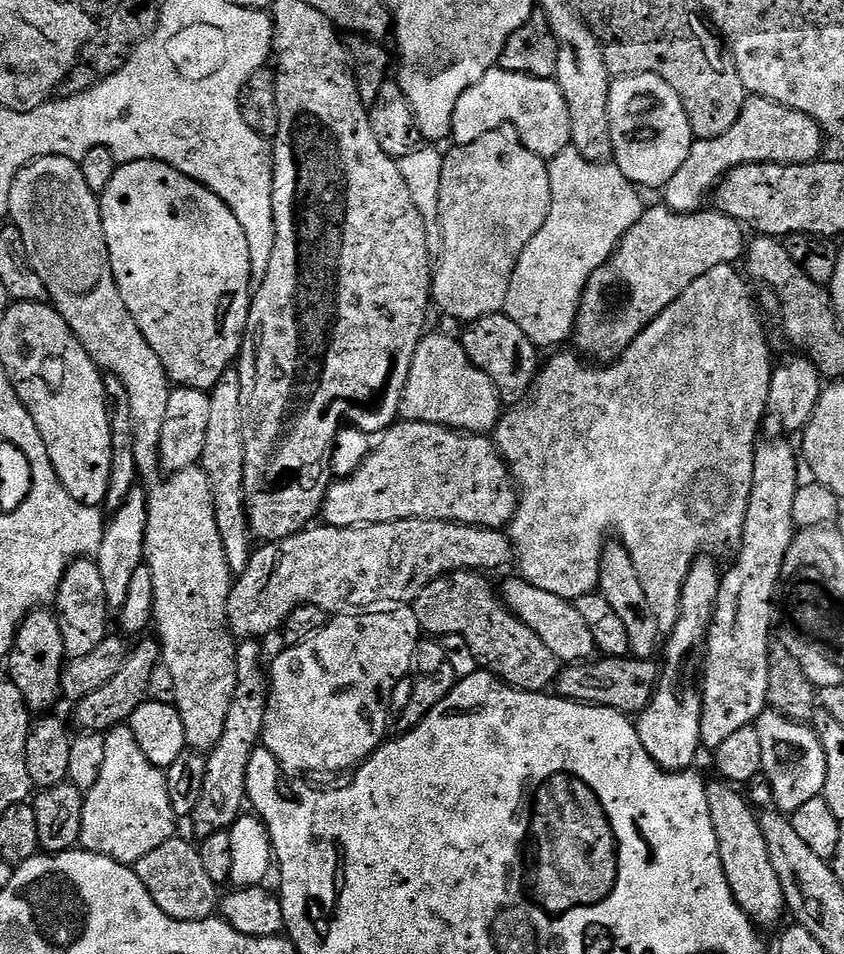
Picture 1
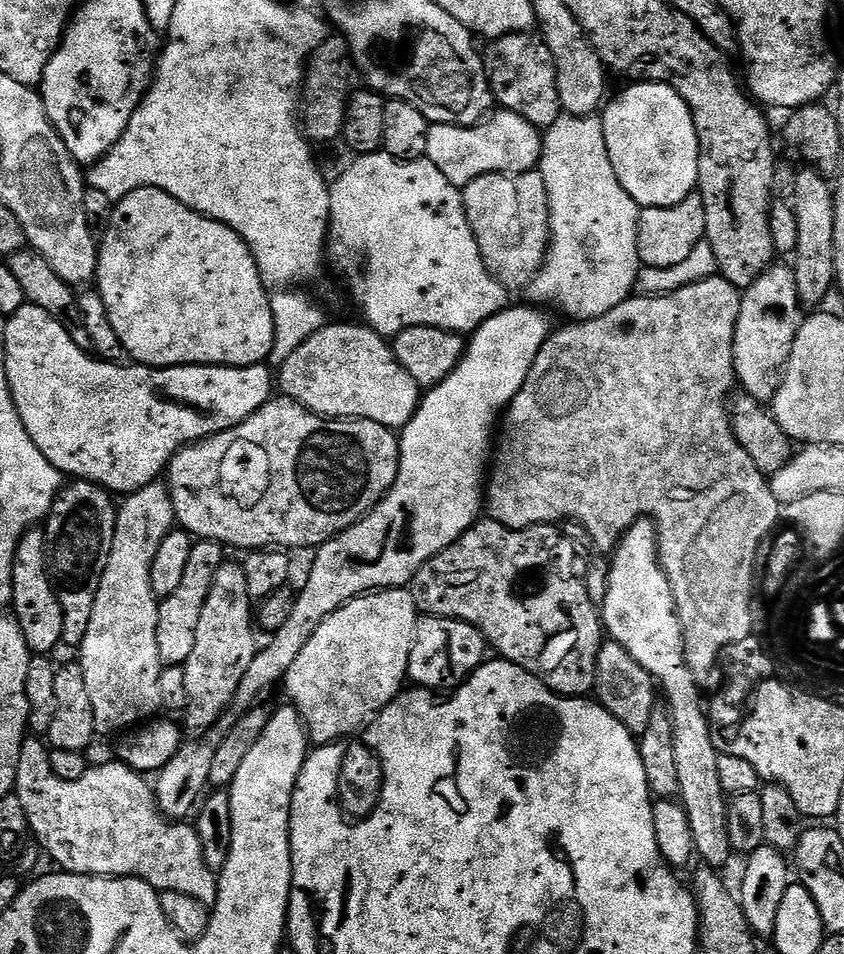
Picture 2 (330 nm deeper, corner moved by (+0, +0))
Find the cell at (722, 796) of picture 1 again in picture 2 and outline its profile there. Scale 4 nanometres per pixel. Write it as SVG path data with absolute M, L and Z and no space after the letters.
M645 518L635 520L628 531L620 538L610 556L608 570L608 589L602 605L602 624L607 635L615 643L623 646L642 666L652 675L653 681L658 685L659 691L668 701L666 707L672 714L672 729L674 730L674 755L678 761L678 782L680 783L679 799L682 801L686 814L690 818L690 830L694 834L696 856L707 867L715 870L722 869L728 860L728 855L733 855L730 838L727 837L727 803L722 786L718 782L718 753L708 725L709 713L706 704L700 701L701 685L688 669L684 657L684 631L676 613L674 594L670 590L670 582L660 564L660 550L656 547L656 526L651 520Z

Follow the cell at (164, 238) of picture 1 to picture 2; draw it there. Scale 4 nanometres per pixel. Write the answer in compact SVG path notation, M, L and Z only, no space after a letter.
M139 188L126 198L115 201L112 209L112 221L98 244L96 257L95 287L102 294L102 302L106 302L106 314L110 314L118 338L122 342L125 353L137 364L147 364L150 368L173 368L179 364L218 364L221 368L245 368L255 364L264 364L272 355L274 346L274 314L272 313L272 296L265 288L256 259L248 243L230 226L217 220L211 220L188 208L178 198L166 194L157 188Z

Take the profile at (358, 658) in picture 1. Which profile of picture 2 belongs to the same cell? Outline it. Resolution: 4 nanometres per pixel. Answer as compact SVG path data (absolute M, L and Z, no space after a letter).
M390 588L357 596L349 604L343 604L338 611L330 614L330 618L326 618L326 622L322 622L322 626L314 630L314 638L310 638L310 642L302 646L302 654L294 658L294 666L290 666L290 670L282 678L282 685L284 684L292 699L291 707L298 713L306 729L307 739L313 745L344 742L347 741L347 736L352 736L355 732L356 735L363 733L376 719L376 715L395 696L400 695L408 680L408 663L417 619L418 609L411 591Z

